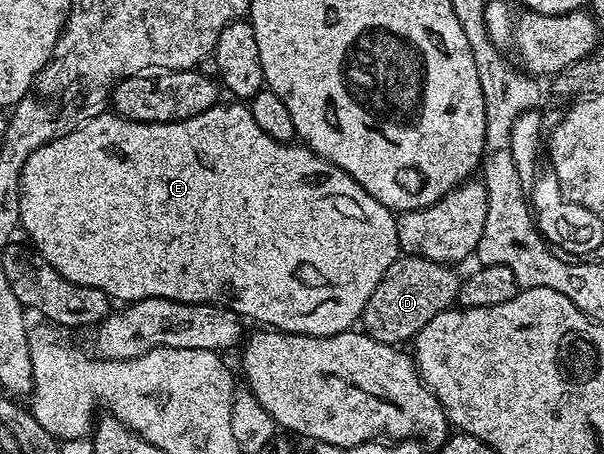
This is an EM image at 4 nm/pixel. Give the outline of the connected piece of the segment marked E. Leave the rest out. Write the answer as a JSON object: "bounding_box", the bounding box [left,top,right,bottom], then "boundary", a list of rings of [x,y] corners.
{"bounding_box":[19,103,401,337],"boundary":[[[217,103],[209,111],[201,111],[201,115],[193,115],[193,119],[169,123],[130,121],[114,111],[104,111],[69,135],[37,147],[37,151],[25,159],[25,167],[21,171],[19,224],[22,232],[27,232],[26,240],[57,272],[65,275],[65,279],[85,287],[97,287],[119,303],[156,297],[194,305],[224,305],[248,322],[260,321],[263,324],[260,326],[280,333],[332,337],[348,332],[354,326],[351,324],[354,321],[356,324],[362,318],[365,303],[369,303],[369,295],[373,295],[385,271],[389,271],[389,267],[401,256],[397,243],[396,214],[377,203],[377,199],[373,199],[373,195],[369,195],[369,191],[365,191],[357,179],[306,145],[278,141],[265,135],[265,131],[257,127],[246,104],[223,104]]]}

